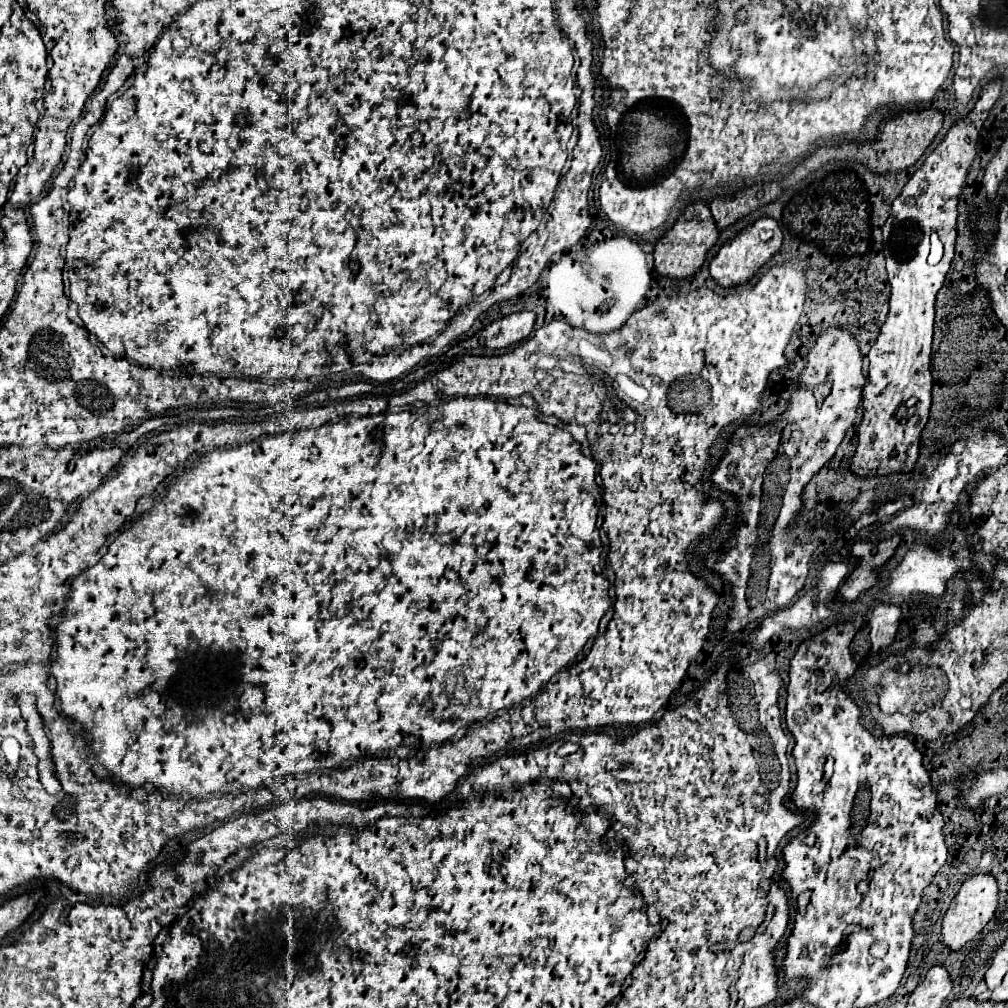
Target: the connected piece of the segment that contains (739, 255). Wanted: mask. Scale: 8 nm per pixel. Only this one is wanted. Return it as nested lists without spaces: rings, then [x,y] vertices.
[[[761,218],[717,252],[717,256],[713,258],[713,262],[709,266],[711,276],[723,288],[747,284],[759,272],[759,268],[763,268],[779,252],[781,242],[783,242],[783,232],[781,232],[779,224],[771,218]]]

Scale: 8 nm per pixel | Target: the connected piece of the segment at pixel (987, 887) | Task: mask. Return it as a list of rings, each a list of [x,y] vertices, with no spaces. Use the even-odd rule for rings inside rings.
[[[977,874],[967,878],[959,894],[949,904],[949,910],[943,918],[943,942],[951,950],[963,948],[969,940],[973,940],[985,928],[985,924],[993,918],[997,906],[999,906],[999,888],[997,888],[997,880],[991,874]]]

